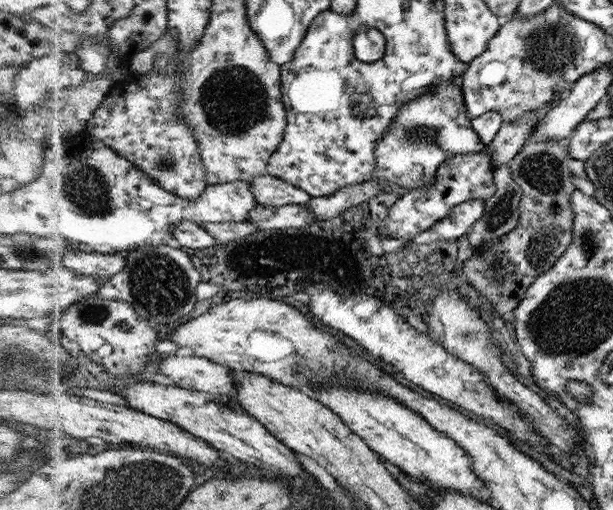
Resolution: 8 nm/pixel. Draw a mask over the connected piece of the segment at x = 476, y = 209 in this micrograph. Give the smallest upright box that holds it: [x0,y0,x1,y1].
[427,199,485,240]

